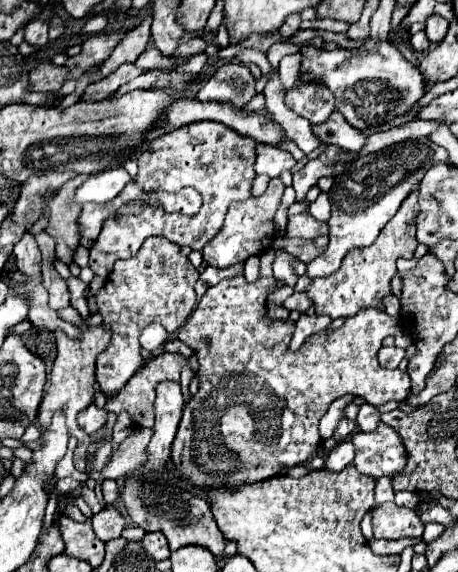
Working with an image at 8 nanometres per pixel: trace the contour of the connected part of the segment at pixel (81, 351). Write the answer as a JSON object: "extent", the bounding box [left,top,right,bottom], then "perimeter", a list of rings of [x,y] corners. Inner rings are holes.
{"extent":[37,328,109,472],"perimeter":[[[87,328],[85,330],[85,338],[79,340],[71,340],[65,334],[61,334],[61,330],[55,332],[57,336],[57,358],[53,362],[53,370],[51,370],[51,378],[49,378],[49,388],[45,392],[45,398],[39,406],[39,414],[37,414],[37,424],[39,428],[47,430],[51,426],[51,418],[55,412],[63,412],[67,418],[67,428],[69,434],[75,436],[77,448],[75,448],[75,468],[79,472],[87,472],[87,454],[91,448],[91,436],[87,436],[79,426],[77,426],[77,414],[81,410],[85,410],[95,396],[93,390],[93,382],[95,382],[95,360],[97,356],[105,350],[105,346],[109,344],[109,330],[105,328]]]}

